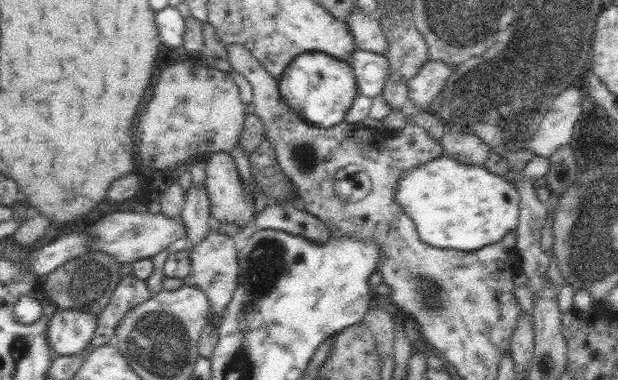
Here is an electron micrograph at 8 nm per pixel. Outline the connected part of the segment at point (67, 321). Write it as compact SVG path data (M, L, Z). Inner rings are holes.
M55 309L49 324L48 344L53 354L77 355L92 341L99 315L78 309Z

